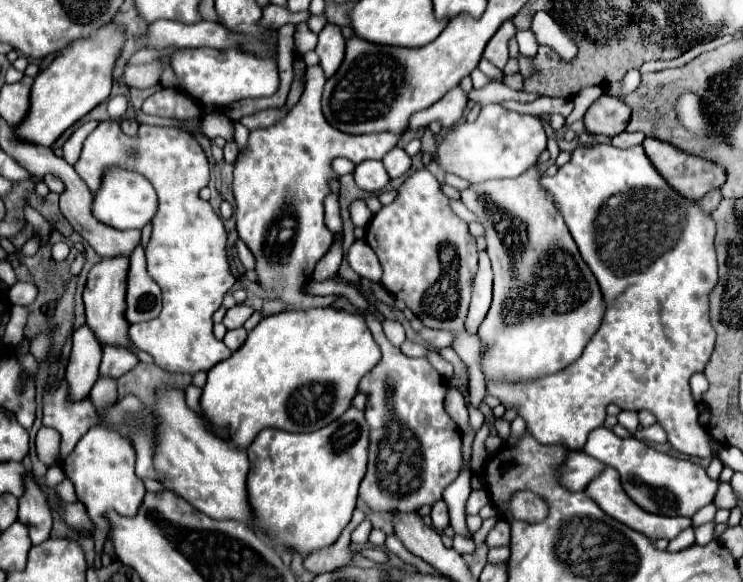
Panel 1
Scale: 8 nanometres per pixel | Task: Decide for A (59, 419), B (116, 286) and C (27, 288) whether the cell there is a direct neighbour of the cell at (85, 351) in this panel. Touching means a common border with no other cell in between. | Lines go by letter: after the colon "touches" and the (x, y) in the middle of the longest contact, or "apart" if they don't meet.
A: touches (68, 395)
B: touches (94, 335)
C: apart

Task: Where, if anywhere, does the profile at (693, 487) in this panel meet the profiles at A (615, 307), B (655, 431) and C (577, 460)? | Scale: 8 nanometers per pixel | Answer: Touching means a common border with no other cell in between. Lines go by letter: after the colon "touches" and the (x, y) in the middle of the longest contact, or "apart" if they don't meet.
A: touches (588, 435)
B: touches (646, 442)
C: touches (594, 457)

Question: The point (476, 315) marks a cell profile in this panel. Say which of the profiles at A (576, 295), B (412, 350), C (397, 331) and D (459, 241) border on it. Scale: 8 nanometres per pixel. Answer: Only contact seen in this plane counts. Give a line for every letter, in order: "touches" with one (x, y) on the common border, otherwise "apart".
A: touches (492, 290)
B: apart
C: apart
D: touches (470, 298)

